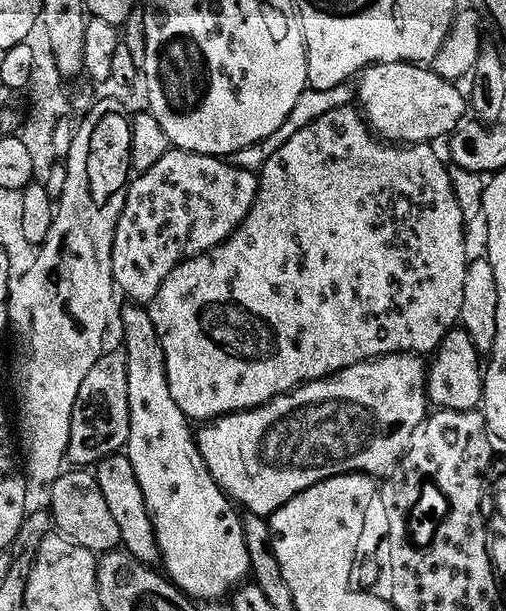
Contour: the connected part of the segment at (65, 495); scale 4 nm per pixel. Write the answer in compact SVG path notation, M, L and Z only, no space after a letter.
M63 471L60 479L49 485L48 492L50 492L48 511L54 517L54 528L67 540L84 546L95 554L113 552L121 545L120 526L116 523L107 500L104 499L104 490L100 490L98 477L93 471Z

